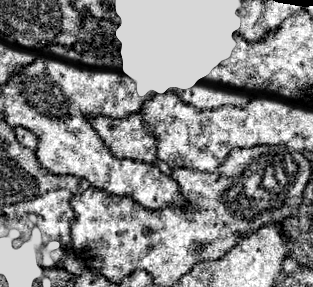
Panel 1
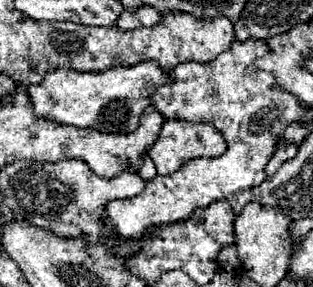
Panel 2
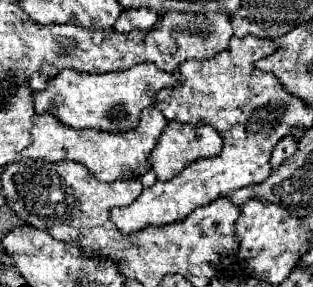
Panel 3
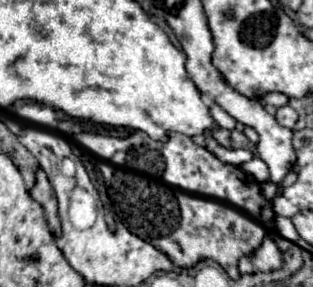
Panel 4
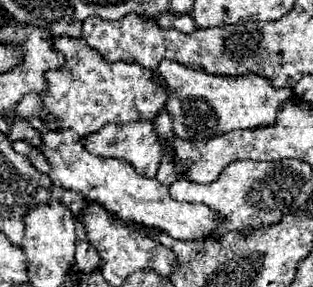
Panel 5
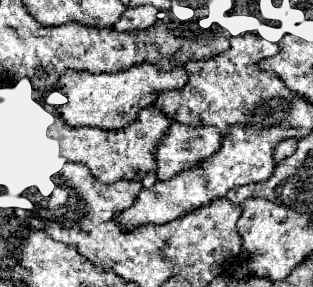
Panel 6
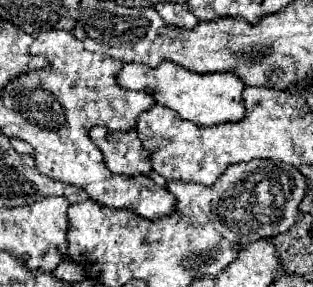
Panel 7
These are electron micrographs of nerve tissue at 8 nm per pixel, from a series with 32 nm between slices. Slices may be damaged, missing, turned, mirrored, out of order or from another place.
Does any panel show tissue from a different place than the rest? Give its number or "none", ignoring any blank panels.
4

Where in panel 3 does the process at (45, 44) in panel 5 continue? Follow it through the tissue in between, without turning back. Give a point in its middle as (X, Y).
(290, 65)

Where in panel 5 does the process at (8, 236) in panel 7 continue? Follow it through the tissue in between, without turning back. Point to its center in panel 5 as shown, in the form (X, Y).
(51, 231)

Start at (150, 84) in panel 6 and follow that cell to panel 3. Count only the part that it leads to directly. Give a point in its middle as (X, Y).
(111, 103)

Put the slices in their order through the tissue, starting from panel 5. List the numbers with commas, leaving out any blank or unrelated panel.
5, 2, 3, 6, 1, 7

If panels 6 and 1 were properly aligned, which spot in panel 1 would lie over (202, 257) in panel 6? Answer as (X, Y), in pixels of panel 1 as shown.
(111, 250)

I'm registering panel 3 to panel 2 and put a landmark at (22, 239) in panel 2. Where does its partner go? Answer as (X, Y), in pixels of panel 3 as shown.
(21, 240)

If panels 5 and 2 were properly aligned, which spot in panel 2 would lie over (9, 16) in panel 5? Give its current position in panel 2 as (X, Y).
(306, 21)

